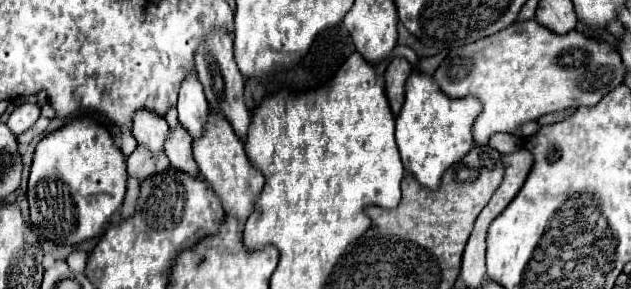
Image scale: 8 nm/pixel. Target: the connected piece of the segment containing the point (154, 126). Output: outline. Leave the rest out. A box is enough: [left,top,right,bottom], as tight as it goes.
[132,111,168,155]

